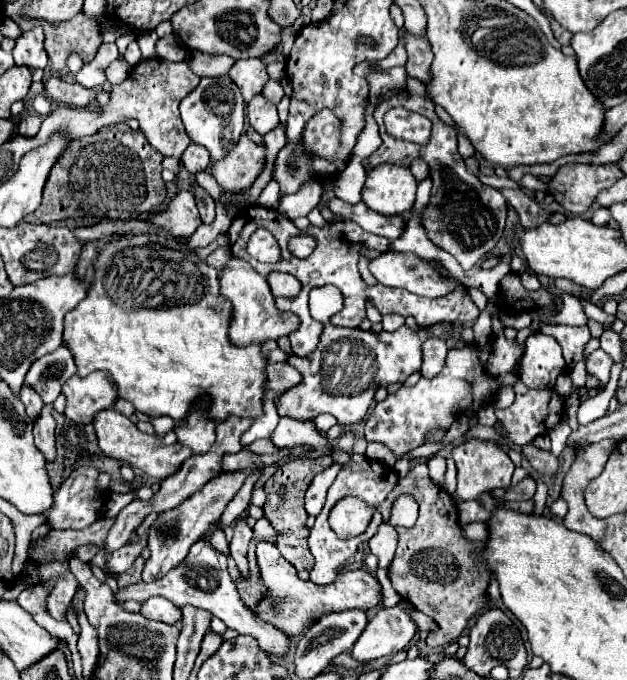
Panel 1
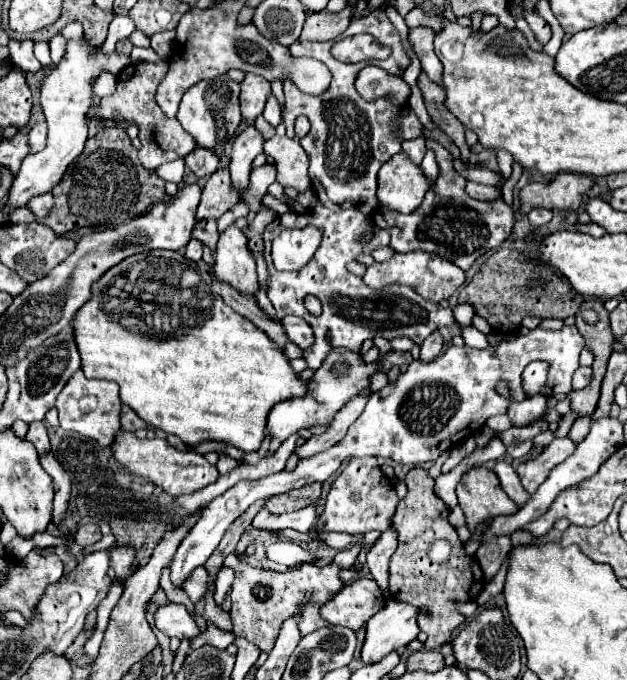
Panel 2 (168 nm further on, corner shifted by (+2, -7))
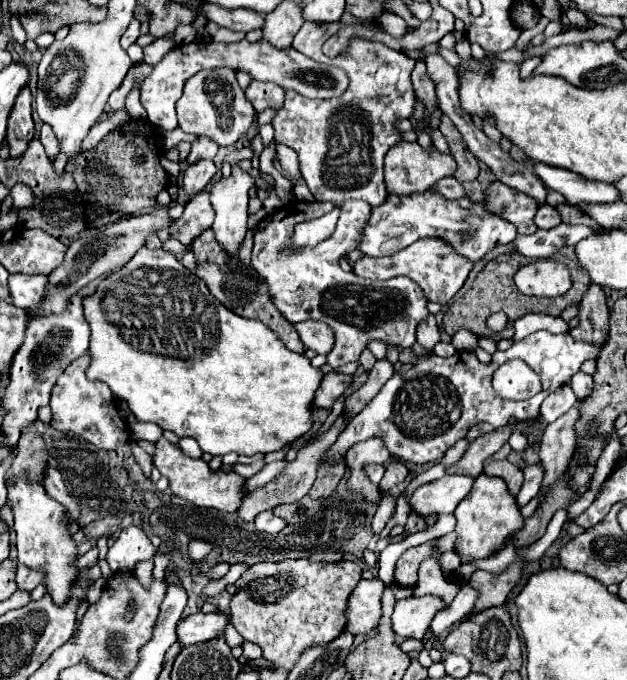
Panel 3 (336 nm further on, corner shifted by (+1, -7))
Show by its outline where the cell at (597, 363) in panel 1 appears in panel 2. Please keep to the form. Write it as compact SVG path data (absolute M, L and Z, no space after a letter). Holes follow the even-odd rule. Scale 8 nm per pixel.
M579 367L573 375L573 389L583 389L591 381L591 367Z

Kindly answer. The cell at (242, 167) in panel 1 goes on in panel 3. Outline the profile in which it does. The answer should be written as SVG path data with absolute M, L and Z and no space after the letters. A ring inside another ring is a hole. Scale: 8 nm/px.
M202 191L186 203L182 217L174 223L170 233L180 243L190 245L194 237L198 237L202 231L212 227L212 221L214 221L214 211L212 211L212 203L208 199L208 191Z

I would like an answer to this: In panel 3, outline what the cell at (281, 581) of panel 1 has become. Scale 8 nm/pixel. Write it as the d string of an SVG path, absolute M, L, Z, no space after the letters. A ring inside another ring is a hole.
M362 579L352 595L348 597L348 611L344 613L348 623L346 631L352 635L366 635L370 633L382 615L380 607L380 597L384 591L384 583L380 579Z

